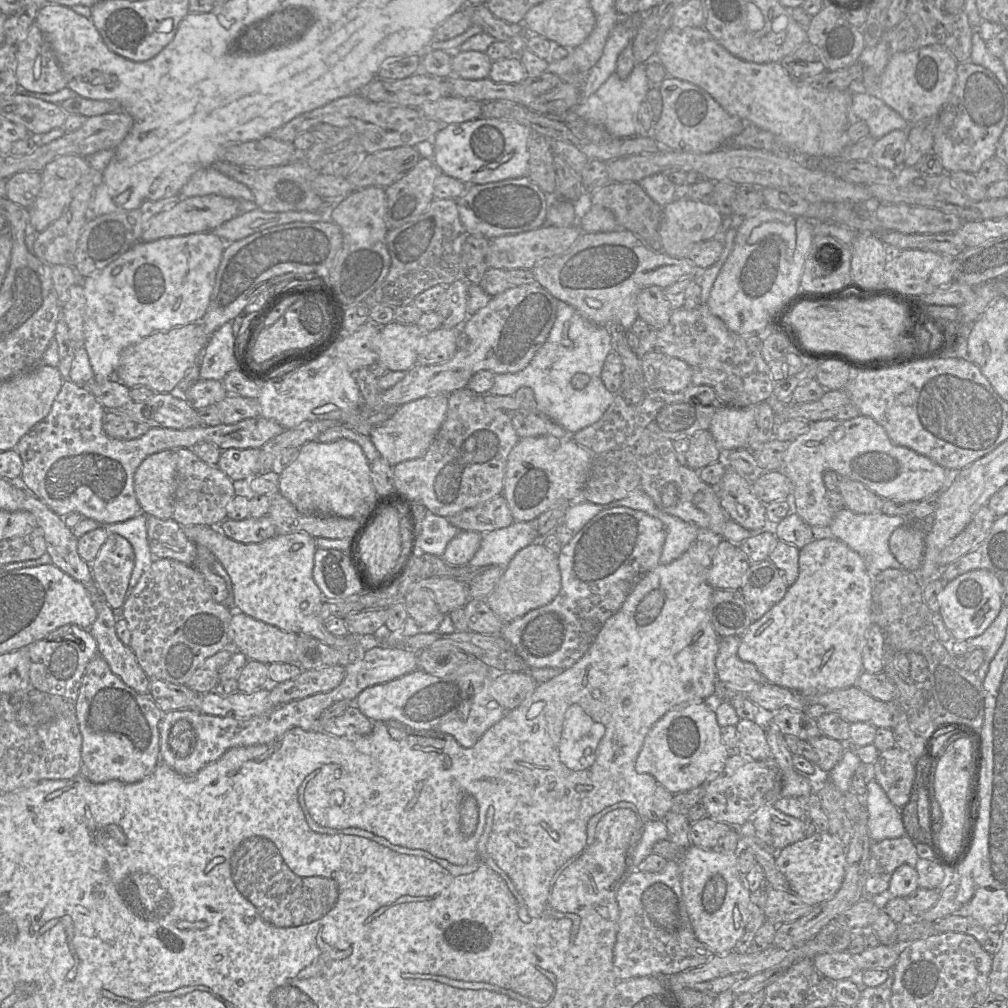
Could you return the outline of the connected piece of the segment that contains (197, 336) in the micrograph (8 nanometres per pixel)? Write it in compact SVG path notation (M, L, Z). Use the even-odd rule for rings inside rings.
M201 322L152 334L121 353L114 378L130 389L136 386L147 386L155 392L171 392L184 378L188 369L200 361L210 336Z

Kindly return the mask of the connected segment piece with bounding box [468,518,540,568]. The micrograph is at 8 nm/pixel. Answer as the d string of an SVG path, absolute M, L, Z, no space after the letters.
M537 518L531 521L514 521L508 527L480 534L480 547L468 563L475 568L507 566L520 550L540 541Z

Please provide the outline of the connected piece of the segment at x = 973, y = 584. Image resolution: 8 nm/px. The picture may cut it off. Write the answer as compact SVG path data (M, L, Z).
M986 569L971 570L950 582L944 582L939 594L939 613L953 640L969 640L983 634L1003 606L1001 595L1001 580Z

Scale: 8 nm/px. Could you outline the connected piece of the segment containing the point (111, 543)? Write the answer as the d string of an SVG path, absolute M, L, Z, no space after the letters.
M110 533L90 565L93 579L108 605L123 609L135 566L132 545L123 536Z

